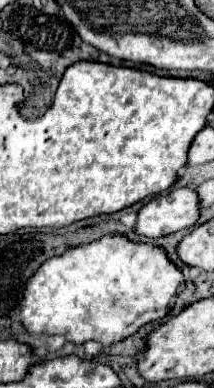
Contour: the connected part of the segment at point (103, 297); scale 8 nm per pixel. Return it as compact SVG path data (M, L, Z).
M109 234L43 262L27 280L19 322L27 334L59 334L73 344L93 340L111 346L143 324L165 318L183 288L183 274L171 264L163 248Z

